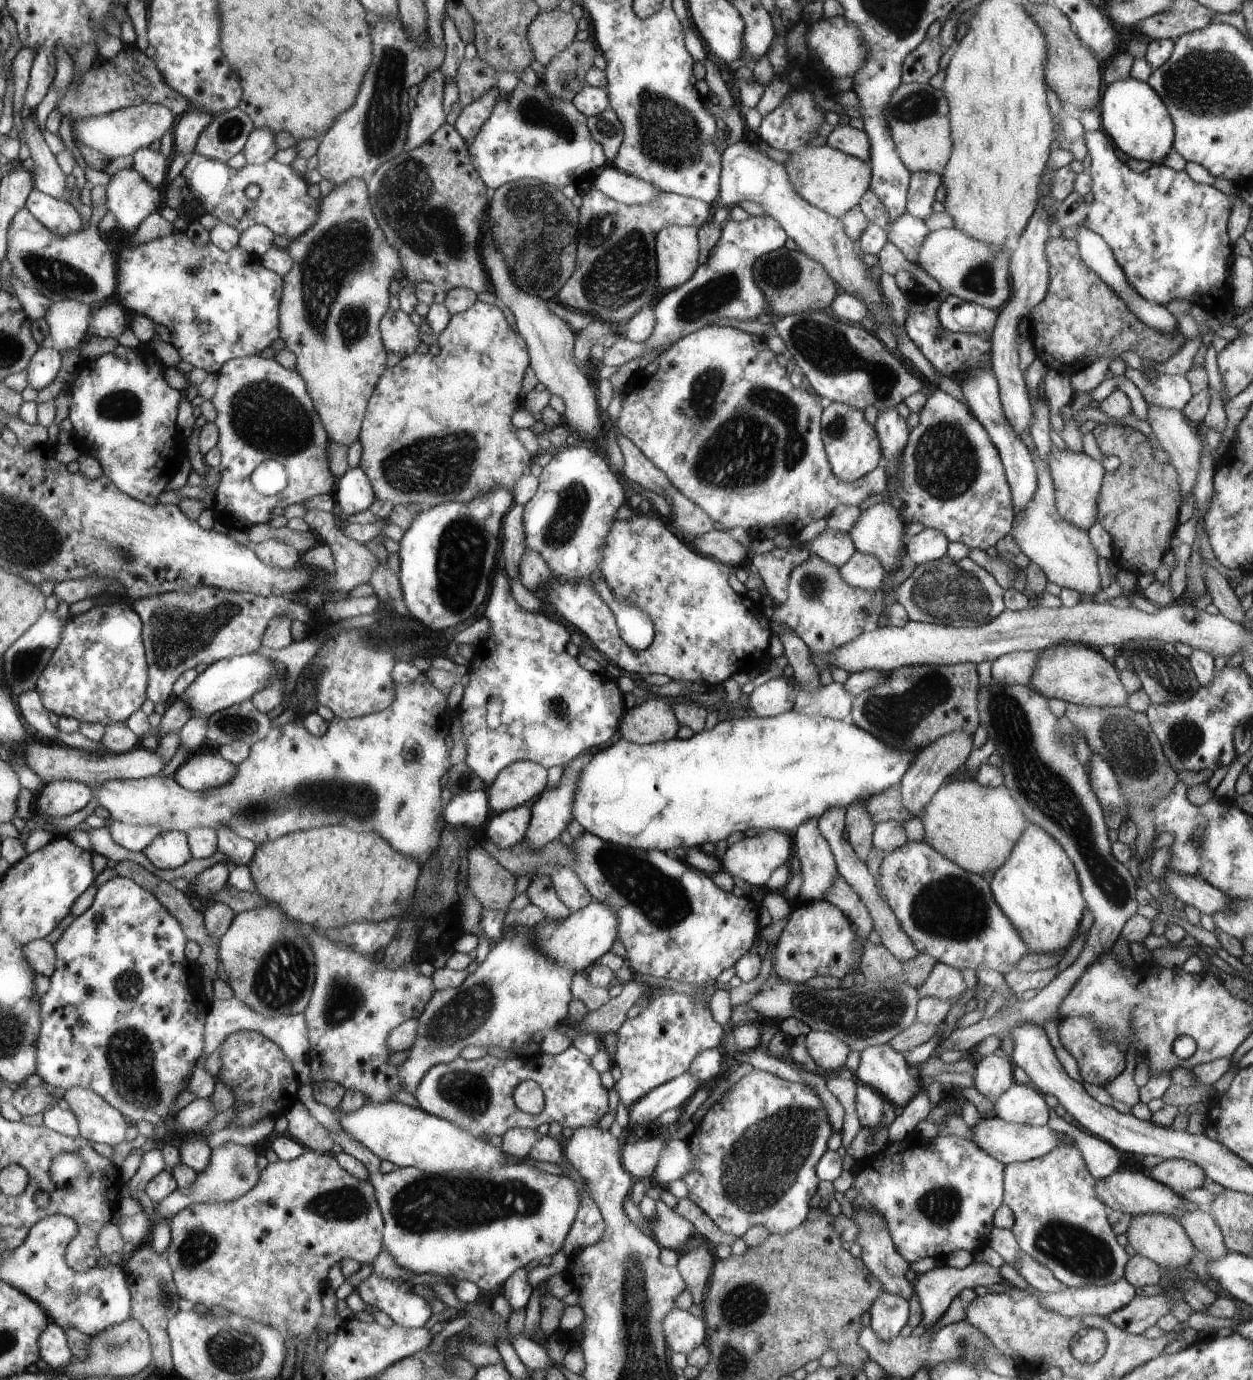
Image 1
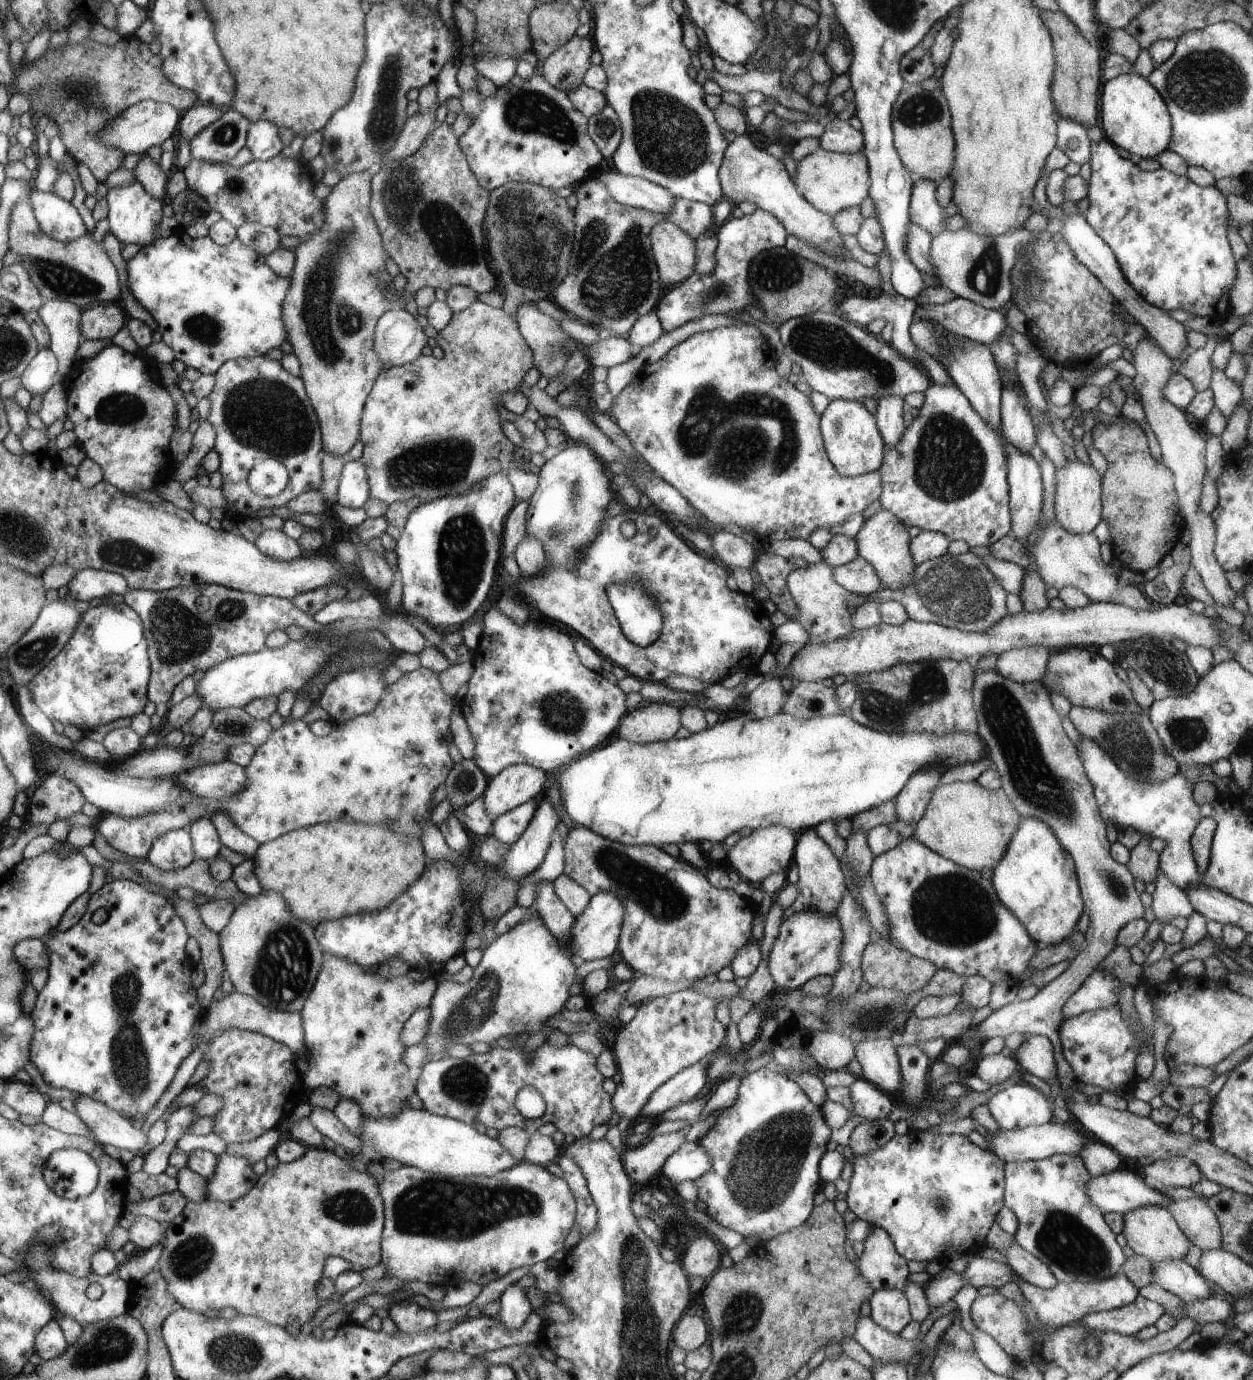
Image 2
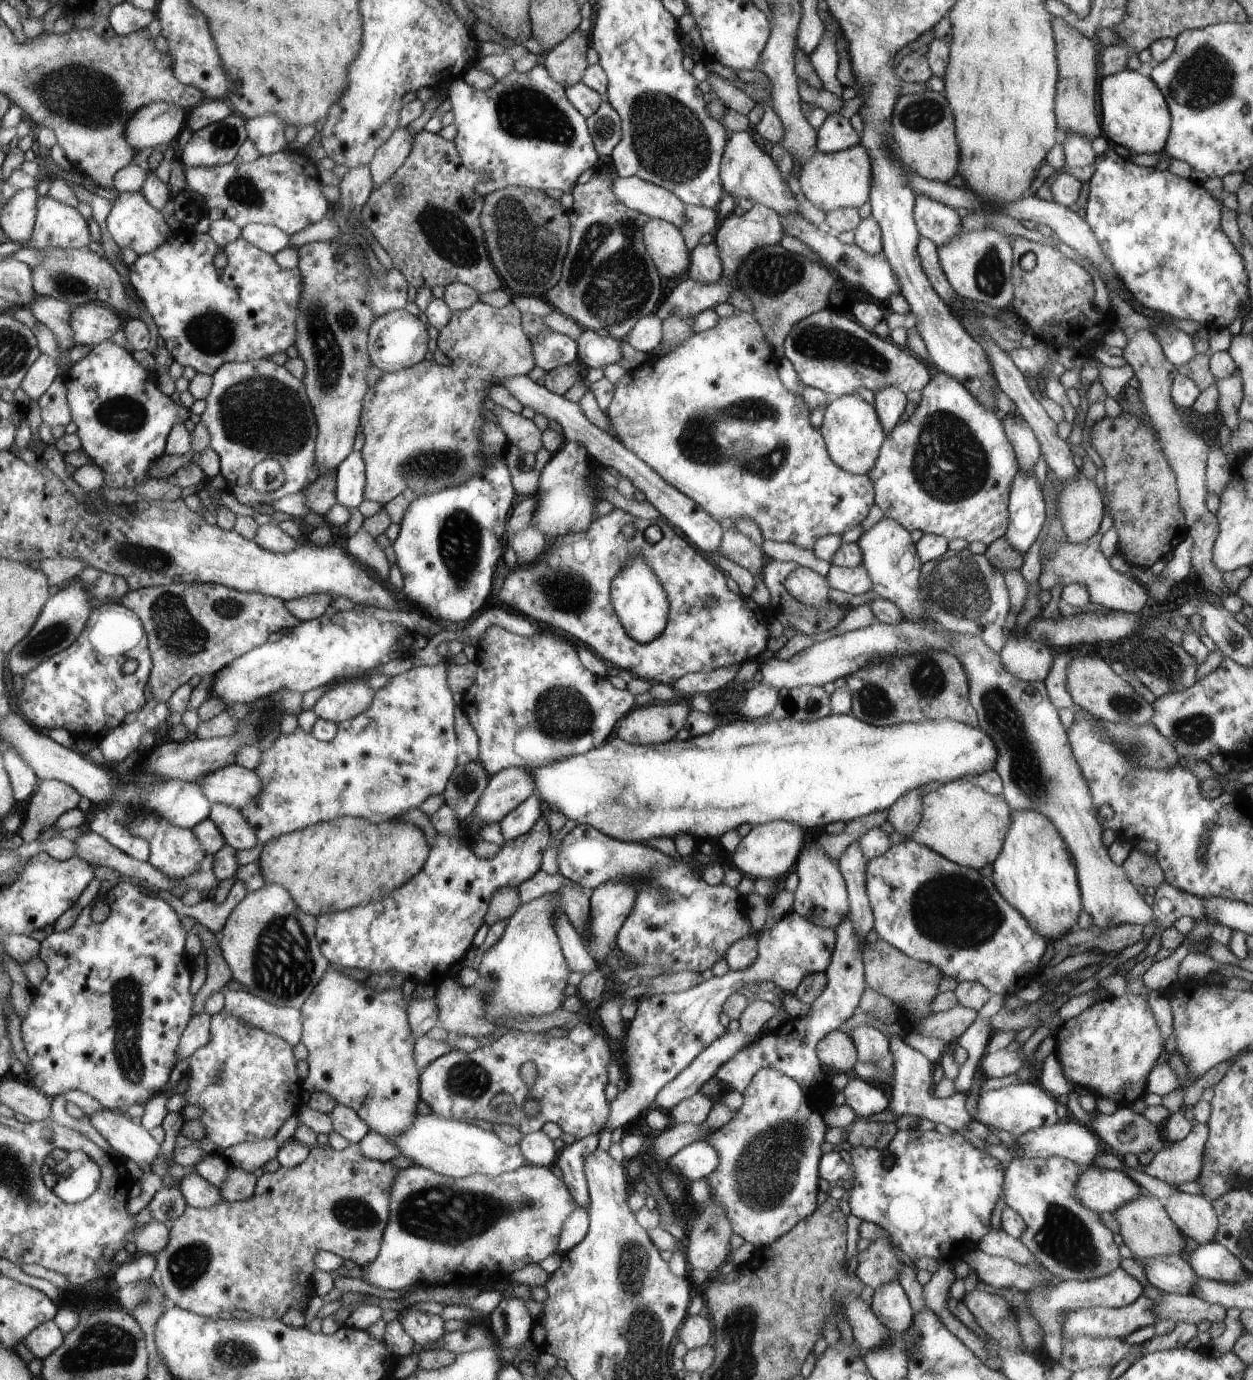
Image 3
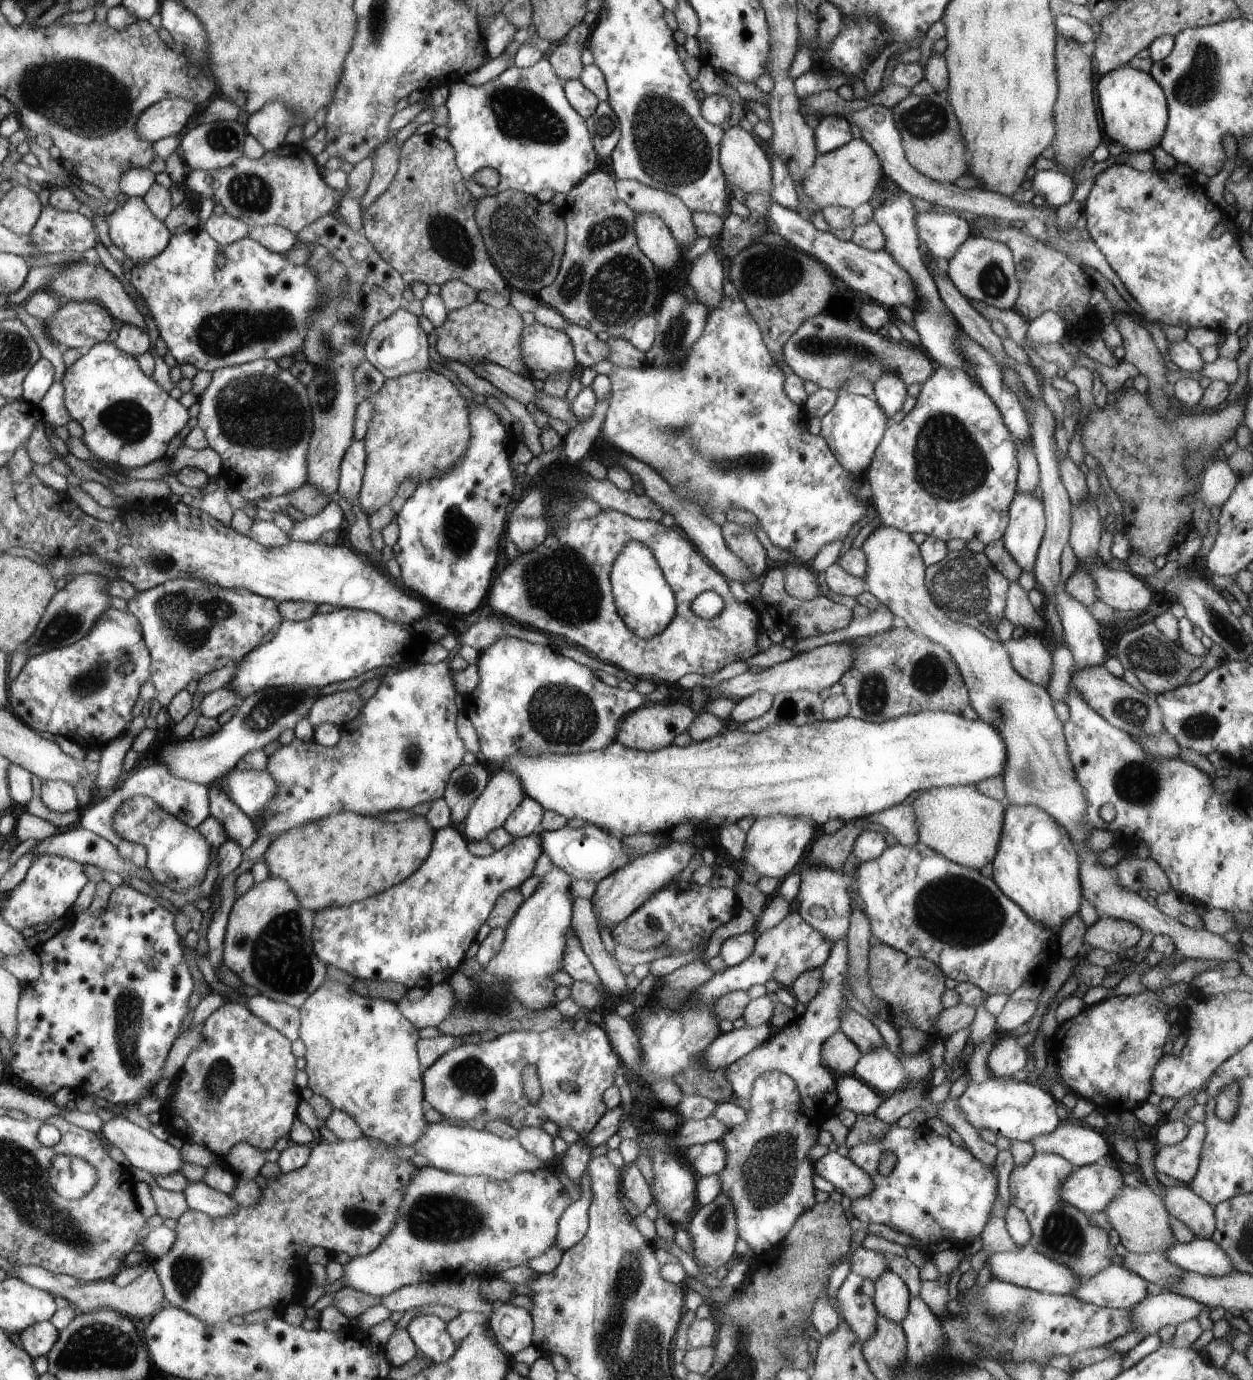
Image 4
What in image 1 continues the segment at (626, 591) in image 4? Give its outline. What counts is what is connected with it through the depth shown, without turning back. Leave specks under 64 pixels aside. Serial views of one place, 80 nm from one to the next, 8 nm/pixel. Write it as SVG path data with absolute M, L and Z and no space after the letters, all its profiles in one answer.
M598 580L593 584L594 590L601 595L608 604L608 608L612 610L622 640L634 650L642 651L648 648L656 636L654 620L640 608L618 601L604 580Z

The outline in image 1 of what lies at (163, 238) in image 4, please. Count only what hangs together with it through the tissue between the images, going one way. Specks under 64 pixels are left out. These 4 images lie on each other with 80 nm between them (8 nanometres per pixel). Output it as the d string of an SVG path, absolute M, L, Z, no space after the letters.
M134 168L120 170L106 187L106 206L114 214L116 227L134 235L140 224L164 206L164 195Z

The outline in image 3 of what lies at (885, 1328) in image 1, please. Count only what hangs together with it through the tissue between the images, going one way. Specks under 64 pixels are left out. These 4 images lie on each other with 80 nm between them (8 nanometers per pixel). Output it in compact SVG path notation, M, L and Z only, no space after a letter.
M898 1280L884 1282L874 1292L871 1308L889 1330L900 1333L908 1329L914 1318L908 1296Z

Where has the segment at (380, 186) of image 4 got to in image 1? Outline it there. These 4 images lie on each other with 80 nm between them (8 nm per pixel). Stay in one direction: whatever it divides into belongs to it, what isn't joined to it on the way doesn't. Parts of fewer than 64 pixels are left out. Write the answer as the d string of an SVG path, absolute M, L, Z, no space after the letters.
M434 70L430 72L430 76L419 85L420 93L416 96L416 108L414 108L412 118L410 118L409 130L406 130L406 144L404 144L404 152L410 152L418 146L422 146L442 124L446 122L446 112L442 108L442 102L444 97L444 76L440 70Z

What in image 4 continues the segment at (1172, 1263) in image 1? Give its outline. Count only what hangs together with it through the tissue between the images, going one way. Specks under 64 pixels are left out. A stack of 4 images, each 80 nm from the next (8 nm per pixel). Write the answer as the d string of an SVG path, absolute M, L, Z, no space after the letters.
M1123 1174L1122 1188L1114 1194L1110 1204L1104 1210L1112 1228L1120 1236L1120 1243L1129 1252L1135 1254L1164 1255L1177 1240L1170 1226L1170 1216L1162 1199L1147 1186L1145 1180L1138 1180L1134 1174Z

